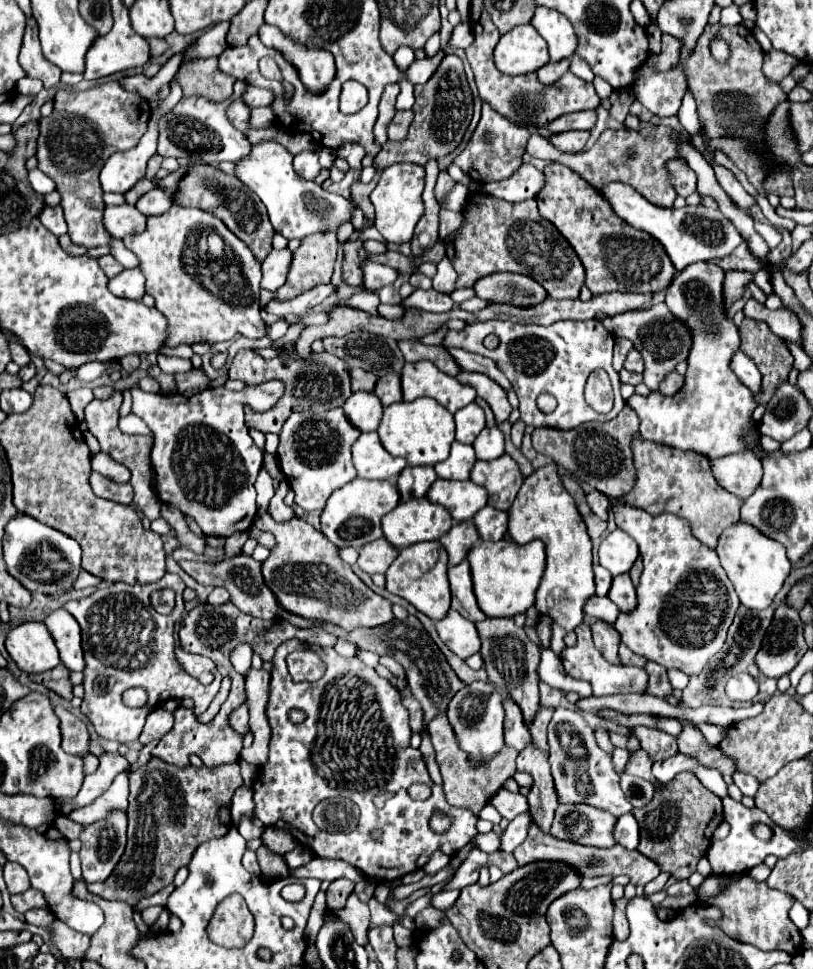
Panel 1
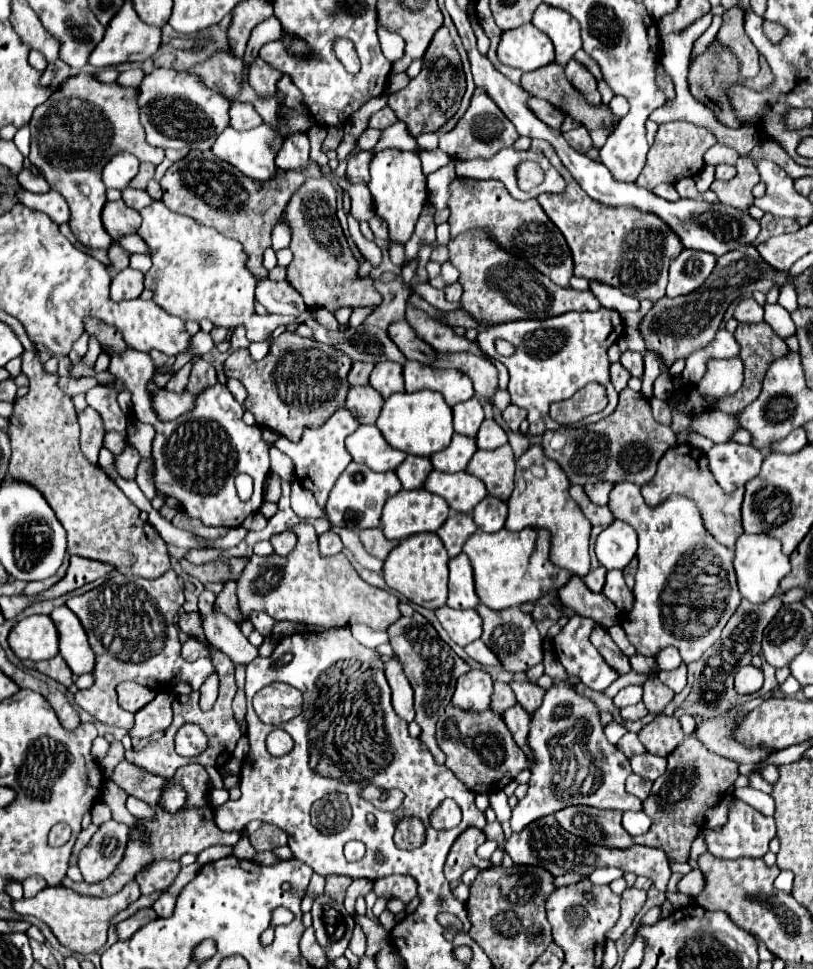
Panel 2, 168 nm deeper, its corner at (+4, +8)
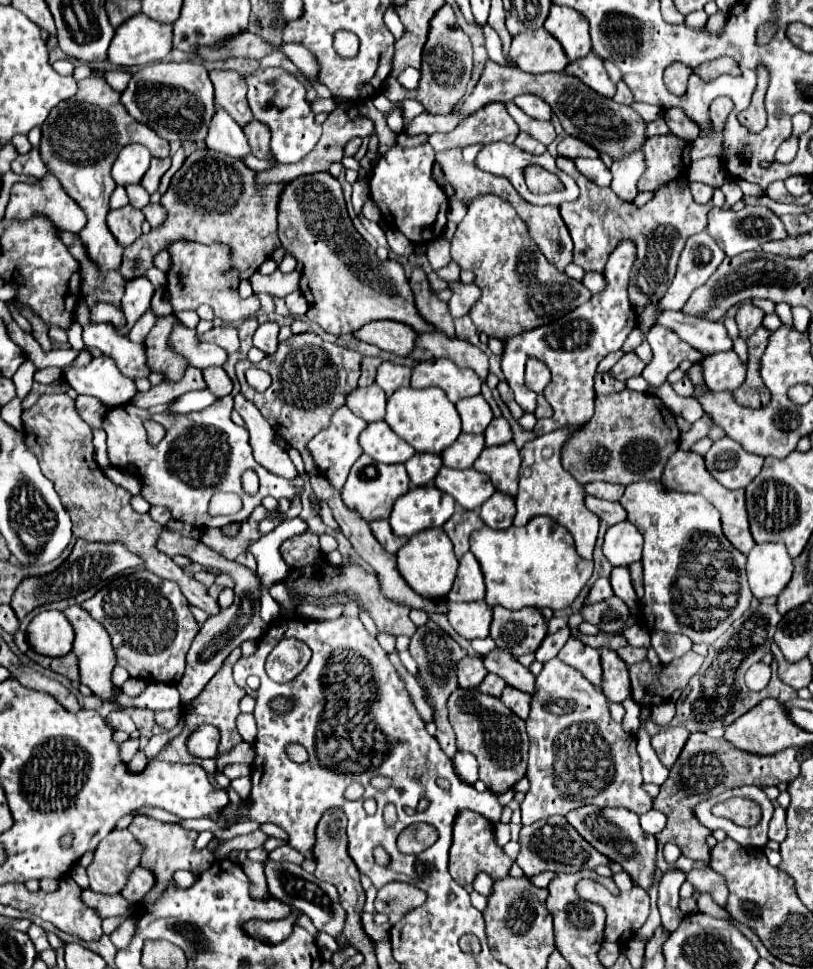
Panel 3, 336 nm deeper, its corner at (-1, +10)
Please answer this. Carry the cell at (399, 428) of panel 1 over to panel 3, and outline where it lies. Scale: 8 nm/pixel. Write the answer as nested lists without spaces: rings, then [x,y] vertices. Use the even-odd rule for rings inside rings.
[[[402,387],[402,389],[398,389],[388,399],[384,421],[392,427],[392,431],[398,437],[402,437],[406,443],[410,443],[416,451],[428,451],[428,453],[442,453],[442,449],[452,445],[458,439],[458,435],[462,433],[460,415],[458,415],[454,403],[450,403],[446,393],[436,387],[428,387],[428,389]]]

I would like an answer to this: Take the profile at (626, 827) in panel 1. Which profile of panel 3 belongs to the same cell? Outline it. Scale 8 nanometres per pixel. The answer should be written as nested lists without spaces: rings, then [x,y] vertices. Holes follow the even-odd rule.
[[[652,809],[652,811],[644,813],[644,815],[640,815],[640,825],[642,825],[642,829],[646,833],[656,835],[656,833],[660,833],[666,827],[666,815],[656,811],[656,809]]]

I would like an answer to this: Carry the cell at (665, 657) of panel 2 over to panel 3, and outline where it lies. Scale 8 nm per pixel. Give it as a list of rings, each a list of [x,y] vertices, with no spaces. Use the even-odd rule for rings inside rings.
[[[650,633],[652,649],[658,653],[662,663],[668,663],[692,649],[692,641],[684,635],[672,635],[672,633]]]

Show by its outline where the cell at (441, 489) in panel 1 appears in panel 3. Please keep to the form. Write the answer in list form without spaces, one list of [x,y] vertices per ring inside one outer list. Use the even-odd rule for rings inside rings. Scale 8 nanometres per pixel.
[[[442,467],[434,485],[452,495],[464,509],[478,509],[496,491],[490,477],[476,469],[450,469]]]

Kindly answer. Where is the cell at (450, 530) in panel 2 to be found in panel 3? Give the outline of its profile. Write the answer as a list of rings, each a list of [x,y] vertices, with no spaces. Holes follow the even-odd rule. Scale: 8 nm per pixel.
[[[456,509],[456,513],[444,523],[444,531],[454,543],[456,557],[462,557],[468,551],[468,539],[472,531],[478,531],[484,527],[484,521],[478,517],[476,511],[468,509]]]

